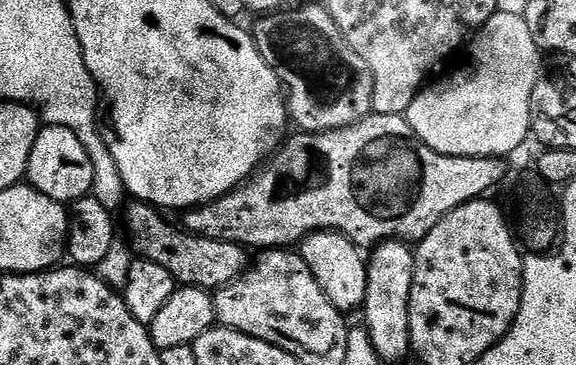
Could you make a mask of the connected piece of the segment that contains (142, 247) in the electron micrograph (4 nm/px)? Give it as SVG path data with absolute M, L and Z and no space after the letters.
M133 201L124 208L125 215L125 231L127 242L134 252L140 258L147 261L155 261L155 265L163 265L163 269L167 269L167 273L171 273L171 277L175 277L178 284L187 287L203 287L206 291L213 293L222 287L226 287L228 283L234 283L236 279L241 278L245 274L251 263L251 255L246 248L239 243L228 243L227 241L215 241L208 239L202 235L193 235L189 231L177 227L173 223L168 223L164 219L162 212L154 207L151 203L143 203Z

